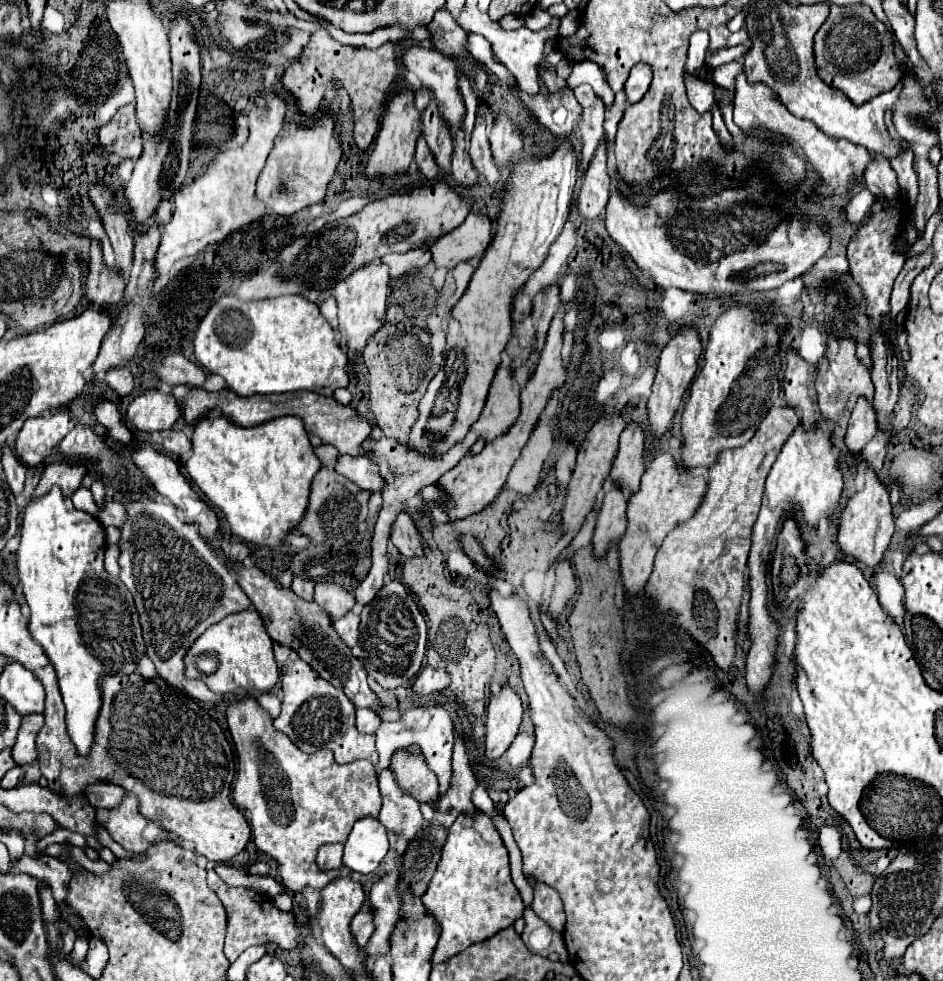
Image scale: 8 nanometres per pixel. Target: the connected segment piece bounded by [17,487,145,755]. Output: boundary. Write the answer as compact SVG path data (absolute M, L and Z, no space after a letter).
M53 487L43 497L33 497L23 509L21 543L17 549L17 569L23 581L25 601L31 609L29 633L45 649L59 679L59 689L67 707L67 731L81 755L87 755L93 745L95 719L101 707L99 681L105 673L133 673L137 661L145 653L141 637L139 615L131 593L119 581L111 577L103 567L105 533L97 519L81 509L75 509L69 497L63 497L59 487Z

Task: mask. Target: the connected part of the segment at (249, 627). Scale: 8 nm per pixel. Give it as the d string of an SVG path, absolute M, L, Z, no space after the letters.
M241 611L211 625L185 655L189 679L201 679L213 693L227 695L235 689L269 691L279 679L279 667L273 659L273 641L267 635L263 617L257 611Z

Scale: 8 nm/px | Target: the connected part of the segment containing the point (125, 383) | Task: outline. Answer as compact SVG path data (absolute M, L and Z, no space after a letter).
M113 367L111 371L107 371L105 381L109 383L109 387L119 397L123 397L125 393L131 393L133 391L133 375L131 375L129 367Z

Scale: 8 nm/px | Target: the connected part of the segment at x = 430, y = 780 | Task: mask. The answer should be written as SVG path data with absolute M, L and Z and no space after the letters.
M399 749L395 755L391 755L389 769L403 791L413 795L419 803L427 803L437 811L439 783L435 773L429 769L423 753L415 755L407 749Z

